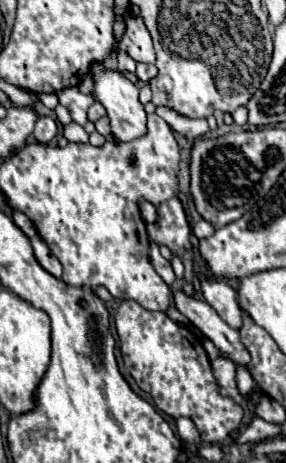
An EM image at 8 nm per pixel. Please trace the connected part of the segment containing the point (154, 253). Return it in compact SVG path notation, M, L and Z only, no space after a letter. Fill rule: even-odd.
M156 243L150 245L150 261L152 261L156 273L158 273L166 283L174 283L176 275L174 275L174 271L172 271L172 265L160 255L160 249L158 249Z

